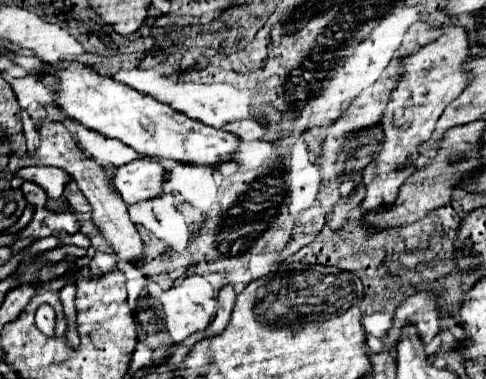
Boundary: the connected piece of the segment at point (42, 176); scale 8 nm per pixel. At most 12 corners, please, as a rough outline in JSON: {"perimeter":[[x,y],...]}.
{"perimeter":[[24,167],[18,177],[38,183],[60,199],[72,179],[58,167]]}

